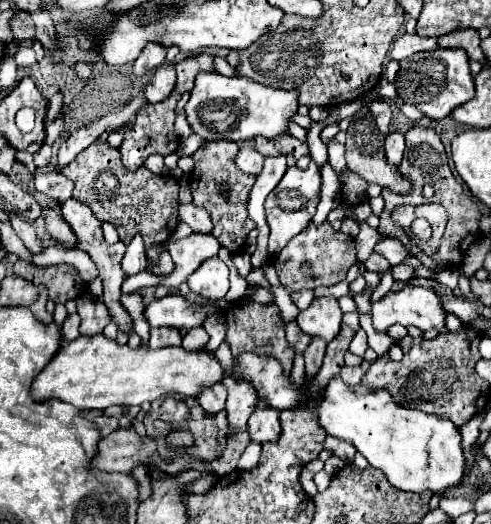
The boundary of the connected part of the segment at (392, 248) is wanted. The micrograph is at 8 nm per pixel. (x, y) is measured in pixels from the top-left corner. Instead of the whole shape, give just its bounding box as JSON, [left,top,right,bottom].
[376,239,412,265]

